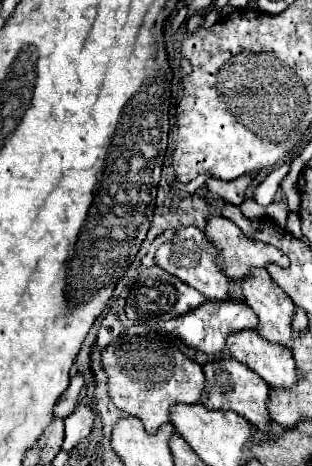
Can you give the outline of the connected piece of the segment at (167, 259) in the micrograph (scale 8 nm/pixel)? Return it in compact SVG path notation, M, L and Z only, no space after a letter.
M187 226L187 228L177 230L173 234L173 238L169 242L161 244L157 254L155 254L155 264L159 268L169 272L171 276L177 276L185 284L193 286L207 300L225 300L229 296L229 290L231 290L231 280L217 268L215 260L217 260L217 250L207 242L205 232L195 228L195 226Z

